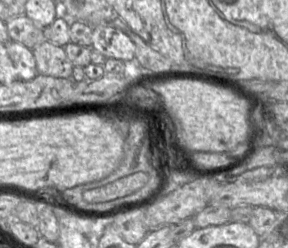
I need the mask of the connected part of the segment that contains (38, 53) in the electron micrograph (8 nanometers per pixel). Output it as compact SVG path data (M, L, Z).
M47 40L42 41L33 51L39 75L55 78L71 78L74 65L69 61L64 47Z

